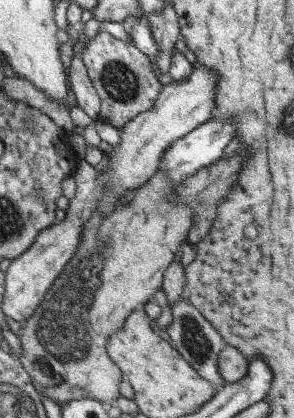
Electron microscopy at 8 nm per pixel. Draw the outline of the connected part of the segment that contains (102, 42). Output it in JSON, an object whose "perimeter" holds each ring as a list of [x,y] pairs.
{"perimeter":[[[100,30],[86,45],[83,61],[101,98],[100,120],[103,122],[121,130],[141,113],[155,107],[164,85],[151,67],[154,60],[136,47],[131,38],[129,41],[122,40]]]}

